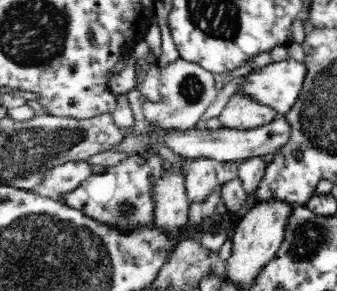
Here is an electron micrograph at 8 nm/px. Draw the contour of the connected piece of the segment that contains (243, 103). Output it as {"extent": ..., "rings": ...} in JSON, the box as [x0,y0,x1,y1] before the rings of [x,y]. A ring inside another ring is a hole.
{"extent":[218,92,278,129],"rings":[[[235,92],[218,115],[223,128],[253,129],[274,120],[278,113],[251,96]]]}

